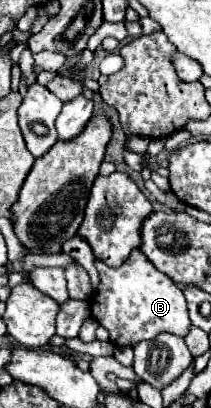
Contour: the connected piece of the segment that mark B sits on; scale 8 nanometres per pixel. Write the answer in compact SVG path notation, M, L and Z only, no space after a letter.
M134 250L120 268L108 268L96 260L100 272L100 290L90 300L92 318L110 332L114 346L134 348L142 340L154 340L162 332L186 336L190 332L190 318L184 292L162 272L158 272L140 250Z

